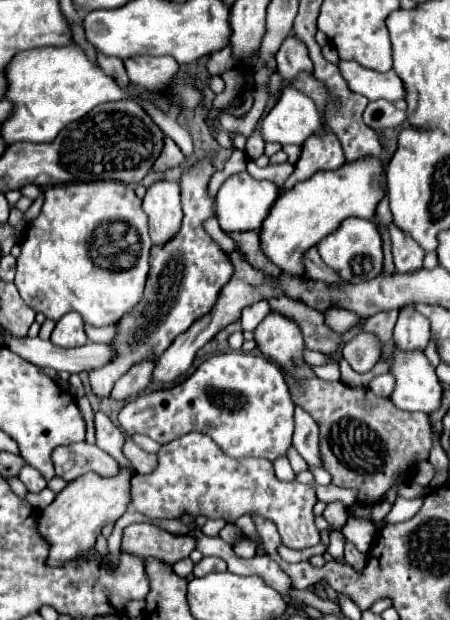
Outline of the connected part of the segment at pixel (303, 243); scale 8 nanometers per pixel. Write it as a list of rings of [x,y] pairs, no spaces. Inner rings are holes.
[[[365,158],[367,162],[355,162],[355,164],[345,164],[341,166],[341,170],[327,170],[321,174],[315,174],[313,178],[299,182],[297,186],[293,186],[291,190],[283,192],[277,202],[273,204],[269,216],[265,218],[261,230],[259,230],[259,240],[261,240],[261,250],[267,254],[267,258],[277,264],[281,268],[281,272],[291,274],[291,276],[301,276],[301,278],[309,278],[305,274],[305,252],[313,246],[317,246],[323,238],[327,238],[329,234],[333,234],[333,230],[337,230],[341,226],[343,220],[347,218],[367,218],[371,220],[375,216],[375,208],[379,204],[379,200],[383,198],[383,190],[385,190],[385,178],[383,178],[383,166],[381,160],[369,162],[369,158]]]

